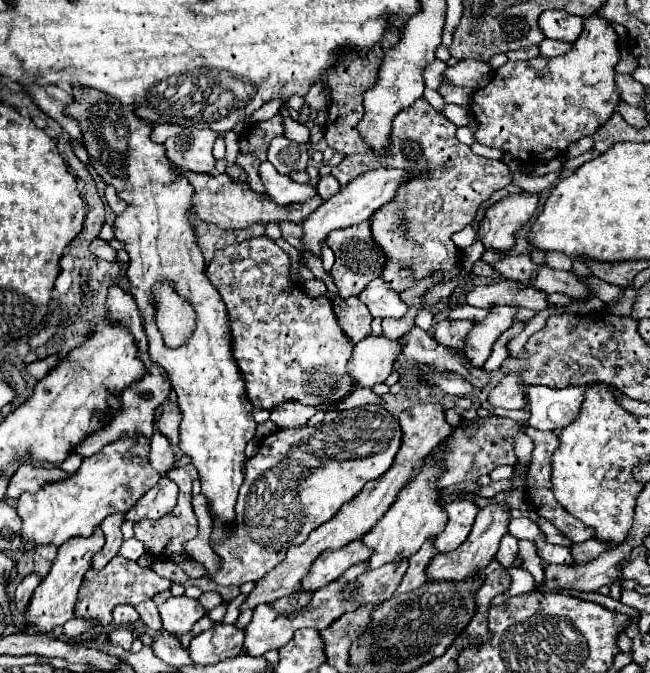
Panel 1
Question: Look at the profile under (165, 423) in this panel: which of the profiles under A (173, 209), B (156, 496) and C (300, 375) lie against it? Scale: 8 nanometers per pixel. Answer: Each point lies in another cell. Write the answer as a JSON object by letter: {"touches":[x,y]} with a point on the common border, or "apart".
{"A":{"touches":[179,423]},"B":"apart","C":"apart"}

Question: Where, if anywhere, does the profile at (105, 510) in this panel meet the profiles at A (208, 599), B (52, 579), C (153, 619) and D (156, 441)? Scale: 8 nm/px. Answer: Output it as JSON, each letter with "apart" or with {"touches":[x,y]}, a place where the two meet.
{"A":"apart","B":{"touches":[80,535]},"C":"apart","D":{"touches":[149,459]}}

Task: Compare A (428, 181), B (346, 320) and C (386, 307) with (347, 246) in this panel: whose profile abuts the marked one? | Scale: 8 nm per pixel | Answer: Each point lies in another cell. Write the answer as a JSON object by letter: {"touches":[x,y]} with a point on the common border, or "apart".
{"A":{"touches":[378,245]},"B":{"touches":[348,297]},"C":{"touches":[367,284]}}

